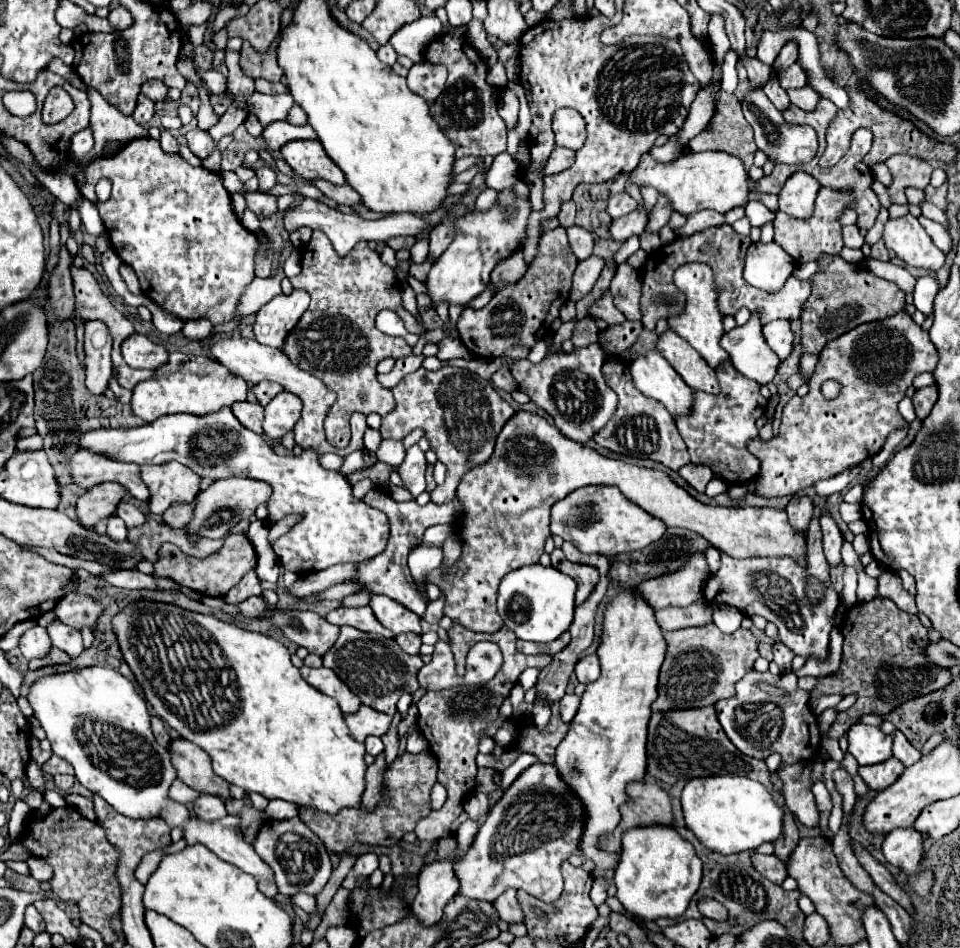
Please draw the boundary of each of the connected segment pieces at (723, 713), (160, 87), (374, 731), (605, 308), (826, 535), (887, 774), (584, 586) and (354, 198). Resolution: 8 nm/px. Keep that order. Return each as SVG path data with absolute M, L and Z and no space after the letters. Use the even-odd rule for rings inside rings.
M754 668L746 672L746 676L736 684L736 694L728 700L718 700L714 704L718 720L732 740L732 744L746 756L766 760L772 752L782 754L784 764L808 762L820 748L820 730L816 716L810 706L810 692L798 688L798 676L794 672L782 672L778 676L770 672L756 672ZM756 682L768 682L788 692L788 696L772 696L756 688Z
M150 80L150 82L142 84L142 90L140 90L140 94L146 94L150 100L162 100L162 98L166 98L166 92L168 92L168 88L158 80Z
M360 706L354 714L344 714L344 722L350 730L350 736L356 742L364 742L366 736L382 736L390 726L392 716L378 714L376 710L370 710L368 706Z
M606 290L604 296L602 296L594 306L588 308L588 316L596 316L596 318L604 320L608 326L614 326L614 324L620 324L620 322L626 320L626 318L622 316L622 312L616 310L610 290Z
M822 512L820 518L820 528L822 528L822 540L824 540L824 554L830 566L836 566L842 562L840 558L840 548L842 548L842 532L830 512Z
M892 756L886 762L880 762L878 766L860 766L858 774L872 790L882 790L890 786L900 776L902 770L904 770L902 762L898 762L898 758Z
M554 548L554 552L550 556L552 556L552 566L558 568L560 572L568 574L570 578L574 578L574 582L578 584L576 606L580 606L582 602L586 602L586 598L594 592L594 586L598 584L598 578L600 578L598 568L586 566L586 564L574 564L574 562L566 560L560 548Z
M312 180L312 184L314 184L316 188L320 188L320 190L322 190L322 192L324 192L328 198L336 200L338 204L356 206L356 204L360 202L360 198L358 198L358 192L354 192L354 190L352 190L352 186L348 186L348 184L334 186L334 184L326 182L326 180Z

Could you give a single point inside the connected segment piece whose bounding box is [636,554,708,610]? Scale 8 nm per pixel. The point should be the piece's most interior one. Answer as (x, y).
(682, 588)

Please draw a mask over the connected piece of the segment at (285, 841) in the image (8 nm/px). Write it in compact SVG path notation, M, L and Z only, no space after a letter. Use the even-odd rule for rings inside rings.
M300 818L264 822L252 840L252 846L256 854L262 856L264 862L274 870L276 886L282 896L294 896L298 892L318 894L332 874L332 862L324 844Z

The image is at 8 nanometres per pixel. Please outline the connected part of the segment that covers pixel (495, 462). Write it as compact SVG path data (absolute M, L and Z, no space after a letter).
M518 410L498 434L492 458L472 468L458 486L458 498L464 508L464 518L458 526L464 544L460 558L462 564L458 562L446 572L438 568L426 578L446 594L444 612L448 612L454 622L460 622L474 632L500 630L504 622L496 612L496 592L502 576L514 568L538 562L544 552L544 542L550 536L550 506L570 492L590 484L610 484L620 488L628 500L654 518L660 518L666 526L680 526L698 532L712 546L732 558L790 556L798 560L806 556L804 536L790 528L784 510L702 504L674 484L666 472L602 456L560 434L546 418Z

